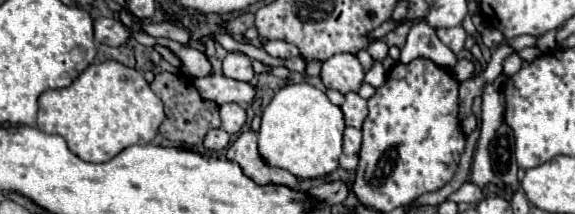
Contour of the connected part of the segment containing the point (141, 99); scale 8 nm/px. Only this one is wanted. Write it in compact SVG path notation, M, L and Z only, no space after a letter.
M104 61L92 63L70 87L44 93L40 97L37 127L44 133L62 135L70 151L80 159L104 163L130 145L150 143L162 121L162 101L150 89L144 75L118 61Z

